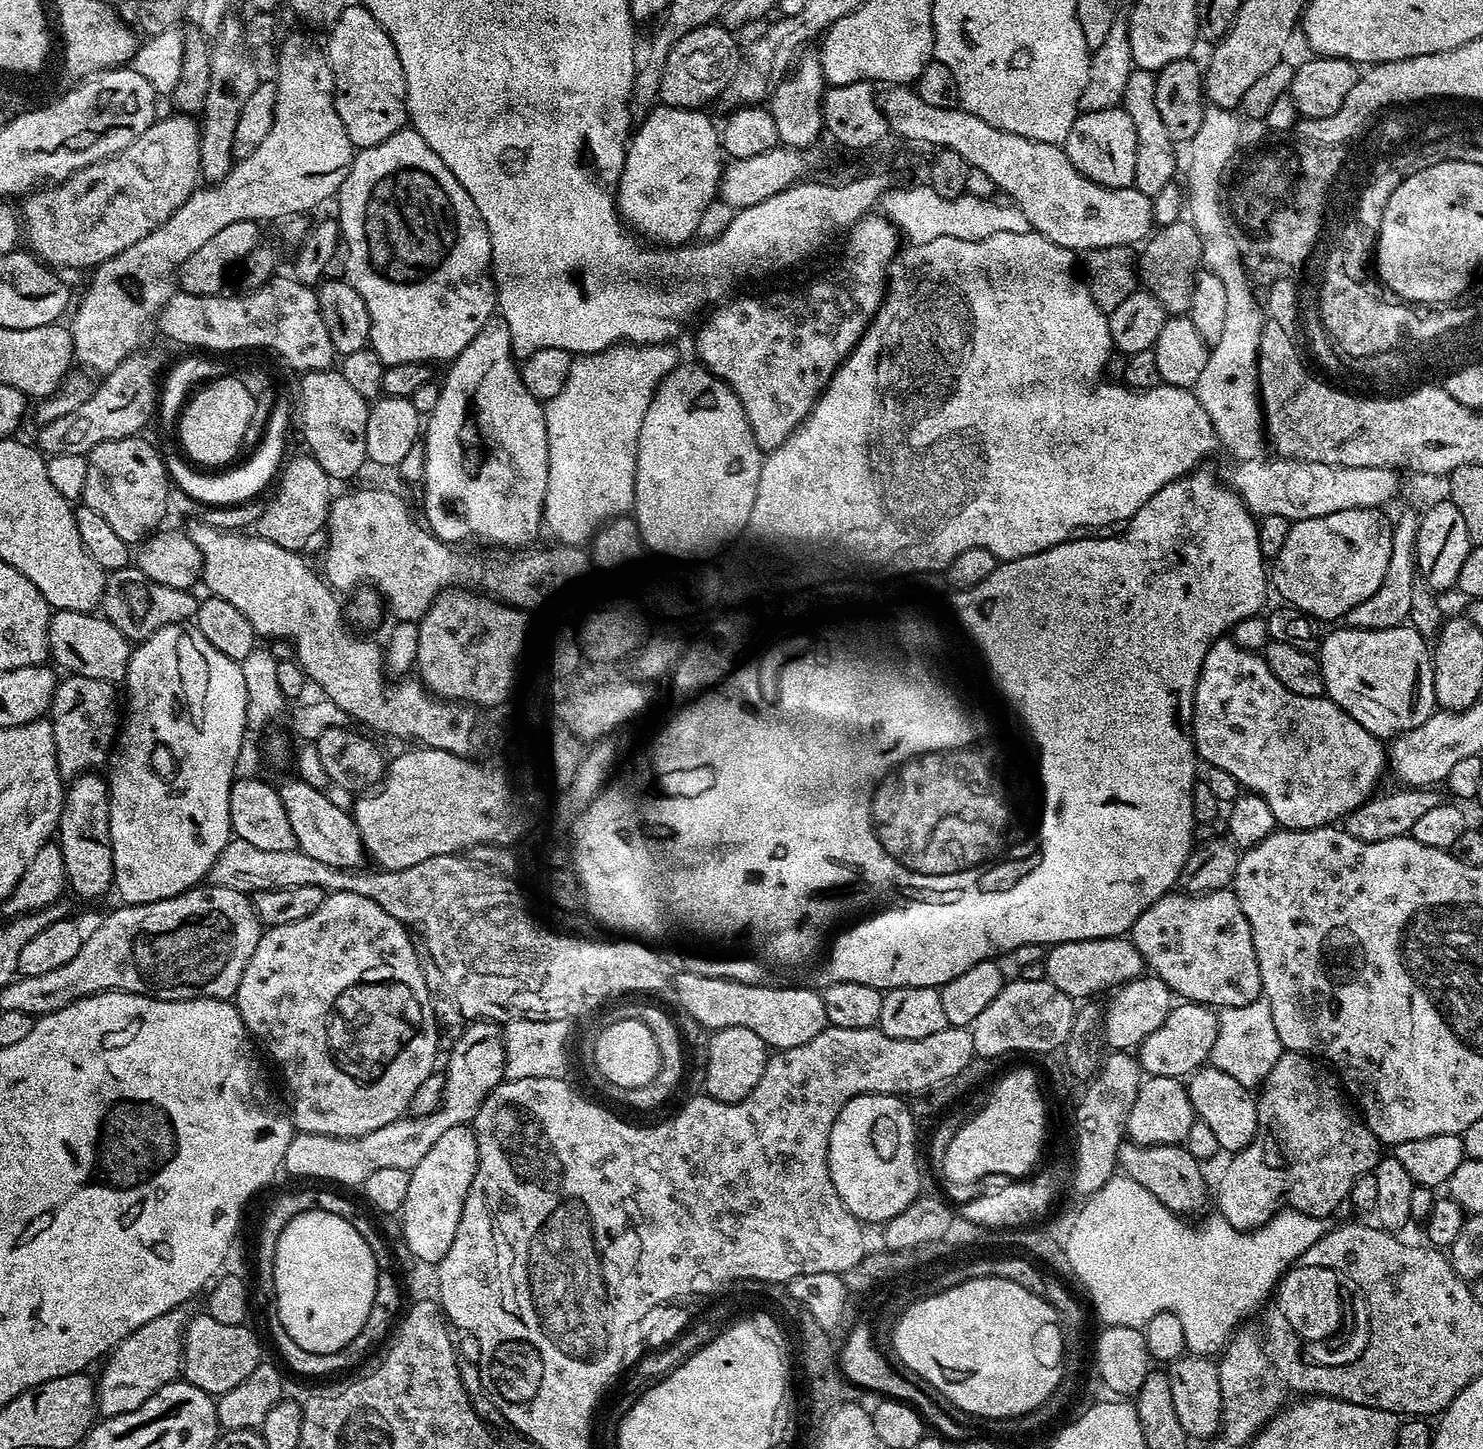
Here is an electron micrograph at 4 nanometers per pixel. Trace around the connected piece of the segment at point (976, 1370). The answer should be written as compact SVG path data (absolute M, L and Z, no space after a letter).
M979 1276L970 1282L962 1282L952 1289L944 1289L941 1292L934 1292L921 1298L916 1298L907 1309L900 1315L896 1321L892 1334L891 1347L896 1348L895 1359L905 1363L920 1374L924 1383L929 1383L936 1387L946 1400L949 1400L954 1406L958 1406L962 1411L966 1411L969 1417L983 1419L1014 1419L1018 1416L1024 1416L1028 1412L1034 1411L1042 1406L1059 1386L1060 1380L1064 1376L1066 1367L1066 1333L1062 1327L1062 1321L1052 1309L1051 1303L1044 1296L1030 1294L1030 1290L1025 1290L1023 1286L1018 1286L1018 1282L1008 1280L1004 1276Z

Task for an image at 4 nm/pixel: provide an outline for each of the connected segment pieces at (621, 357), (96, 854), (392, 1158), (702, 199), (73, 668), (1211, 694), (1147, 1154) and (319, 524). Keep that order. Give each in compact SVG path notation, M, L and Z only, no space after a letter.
M621 342L604 351L580 354L570 366L570 374L566 374L566 384L558 390L558 394L547 397L543 401L546 418L546 438L548 439L548 473L546 474L546 498L544 499L543 527L548 528L561 544L583 545L589 541L601 522L609 518L627 513L636 503L636 451L638 450L638 434L642 434L642 418L646 418L646 410L652 401L652 393L672 372L678 363L676 352L671 343L629 344Z
M99 771L81 772L80 775L71 777L60 811L58 843L62 850L62 862L66 862L68 888L71 891L76 891L84 900L96 900L110 892L114 884L110 798L108 781Z
M472 1022L468 1029L456 1040L456 1045L448 1052L448 1065L442 1069L444 1078L444 1094L440 1097L440 1104L430 1114L401 1118L390 1122L390 1126L382 1126L378 1130L370 1130L370 1134L362 1134L358 1138L334 1138L322 1134L306 1134L305 1132L293 1135L290 1146L286 1146L286 1154L282 1165L283 1171L292 1176L309 1176L312 1180L333 1180L336 1184L363 1185L374 1170L406 1170L411 1172L426 1153L434 1147L434 1142L454 1130L454 1126L471 1125L472 1119L478 1114L482 1102L493 1090L504 1083L504 1037L501 1025L491 1022Z
M660 104L653 107L647 113L648 116L640 124L640 129L633 131L630 136L630 143L627 147L628 153L624 159L624 169L620 175L620 185L616 187L616 209L620 211L620 219L633 233L639 234L645 241L659 242L664 246L679 246L691 241L698 233L698 222L702 222L702 214L710 201L717 199L720 190L720 174L724 171L726 153L722 147L722 132L719 127L712 125L712 120L707 116L707 111L695 108L675 108L669 104Z
M57 609L48 624L48 647L51 659L56 660L67 673L76 676L98 678L111 684L123 681L128 673L128 663L132 657L133 645L110 621L94 612L62 611Z
M1221 638L1213 642L1202 662L1202 670L1198 674L1198 686L1192 703L1192 741L1196 743L1197 757L1207 767L1226 770L1231 778L1237 780L1241 789L1256 792L1262 798L1266 798L1266 806L1274 810L1277 825L1284 830L1323 828L1343 821L1344 817L1350 815L1360 804L1365 804L1373 798L1377 791L1376 783L1379 782L1380 775L1386 772L1386 748L1379 736L1370 734L1366 726L1358 726L1358 722L1354 722L1354 718L1350 718L1346 710L1342 710L1336 703L1324 696L1299 696L1288 692L1286 686L1282 686L1282 682L1274 678L1270 666L1261 653L1240 648L1230 638Z
M1133 1144L1120 1145L1116 1163L1123 1175L1129 1176L1138 1186L1146 1186L1162 1206L1184 1218L1192 1218L1195 1212L1210 1204L1210 1184L1204 1181L1201 1161L1195 1160L1187 1148L1179 1144Z
M311 454L296 456L283 465L278 476L280 485L276 488L276 497L264 504L264 513L254 526L255 535L261 536L266 542L274 542L274 546L282 546L291 552L300 552L315 538L325 531L328 522L328 511L334 499L333 481L318 466Z

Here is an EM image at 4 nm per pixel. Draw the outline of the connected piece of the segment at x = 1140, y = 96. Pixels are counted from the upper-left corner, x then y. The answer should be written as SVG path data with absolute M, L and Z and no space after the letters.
M1133 67L1130 78L1126 81L1122 107L1130 114L1130 122L1134 122L1136 135L1136 157L1134 158L1134 187L1142 194L1153 197L1162 190L1162 186L1173 183L1176 177L1176 148L1170 138L1162 118L1158 114L1158 101L1154 98L1156 89L1155 75L1138 67Z

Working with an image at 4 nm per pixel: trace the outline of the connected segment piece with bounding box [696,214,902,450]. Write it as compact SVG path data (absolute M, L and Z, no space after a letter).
M867 214L847 229L847 236L840 272L832 272L797 292L772 292L765 300L756 296L729 299L715 309L717 312L701 326L696 336L699 363L732 385L761 450L778 447L808 417L828 379L864 337L864 331L876 317L876 311L884 300L892 261L902 248L900 229L883 214Z

